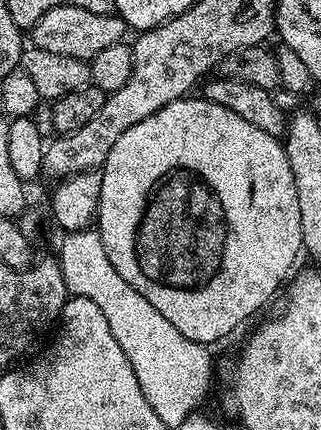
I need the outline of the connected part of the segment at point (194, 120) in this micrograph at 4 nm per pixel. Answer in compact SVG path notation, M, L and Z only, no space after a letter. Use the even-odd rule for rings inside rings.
M205 97L178 98L153 112L153 116L141 120L141 124L133 124L133 128L129 128L129 132L125 132L121 140L113 144L113 152L109 152L101 173L103 179L97 229L105 244L105 252L109 252L109 261L130 286L137 288L137 292L141 292L141 296L145 296L145 300L149 300L149 304L153 304L189 340L212 344L218 338L233 333L245 318L253 317L278 292L279 285L281 290L292 273L291 265L298 260L299 254L301 258L301 212L297 209L297 188L293 184L293 172L289 168L282 141L269 136L269 132L261 132L261 128L253 128L253 124L249 124L249 120L241 120L237 112L229 112L229 108L221 108L221 104L210 102Z

